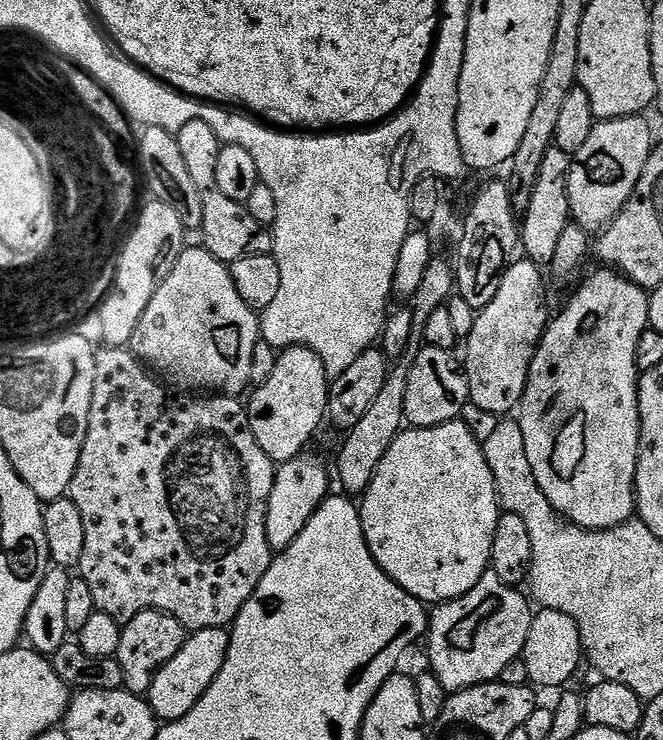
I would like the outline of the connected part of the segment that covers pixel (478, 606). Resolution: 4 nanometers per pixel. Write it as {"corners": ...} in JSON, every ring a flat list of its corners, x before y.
{"corners":[[489,570,478,578,474,590,431,609,426,633,430,671,448,693,499,681,502,670,523,657,534,608,520,591]]}

